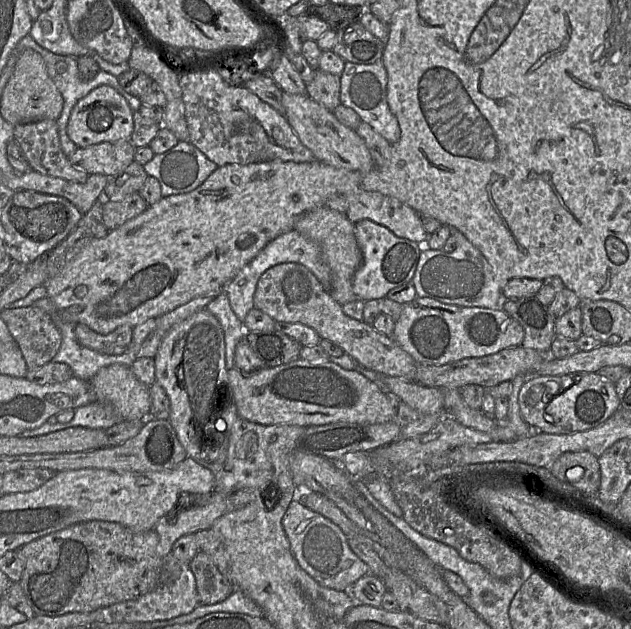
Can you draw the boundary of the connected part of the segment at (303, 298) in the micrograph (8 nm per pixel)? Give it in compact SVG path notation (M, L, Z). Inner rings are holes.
M282 263L266 270L258 280L253 297L254 308L277 322L300 323L315 330L321 339L338 345L357 364L384 376L415 381L417 362L402 349L392 336L387 336L372 325L347 316L342 305L334 300L328 290L305 266Z

